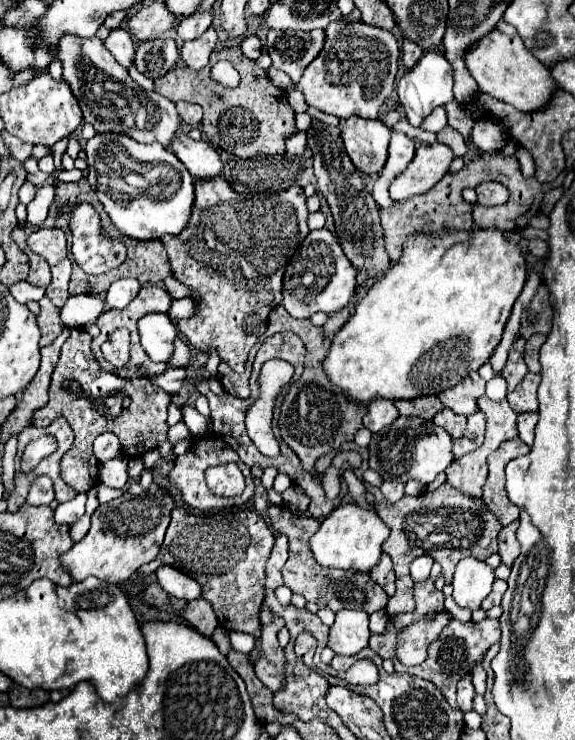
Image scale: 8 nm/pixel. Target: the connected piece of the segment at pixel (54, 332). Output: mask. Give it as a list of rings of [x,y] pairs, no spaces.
[[[43,297],[39,301],[41,305],[41,311],[37,315],[37,325],[41,329],[41,347],[49,345],[55,341],[55,337],[63,331],[63,323],[61,323],[61,317],[59,317],[59,309],[51,303],[51,299]]]

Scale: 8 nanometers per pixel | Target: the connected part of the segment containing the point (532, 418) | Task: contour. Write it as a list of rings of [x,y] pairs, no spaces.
[[[521,413],[517,419],[517,427],[519,427],[519,437],[531,447],[537,427],[537,413]]]

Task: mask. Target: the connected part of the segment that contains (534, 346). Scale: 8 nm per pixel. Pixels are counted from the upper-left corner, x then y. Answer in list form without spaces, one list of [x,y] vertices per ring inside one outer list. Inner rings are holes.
[[[533,335],[531,339],[527,339],[527,345],[525,345],[525,363],[527,363],[531,373],[539,373],[541,371],[541,365],[539,365],[539,347],[543,345],[543,341],[545,341],[545,335]]]

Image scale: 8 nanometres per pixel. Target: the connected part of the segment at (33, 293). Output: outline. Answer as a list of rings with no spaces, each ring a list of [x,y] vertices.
[[[19,281],[19,283],[9,285],[9,291],[15,297],[15,301],[19,301],[21,304],[26,304],[27,301],[39,301],[45,295],[43,287],[31,285],[27,281]]]

